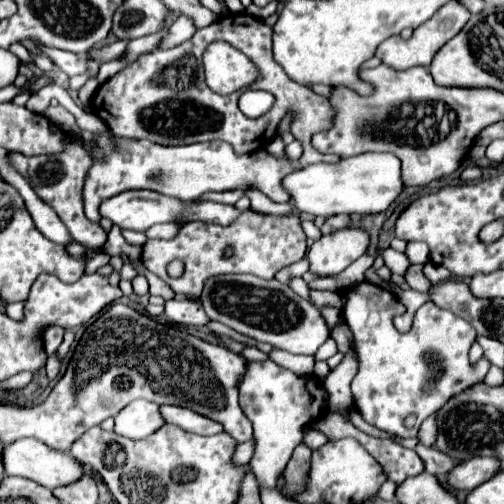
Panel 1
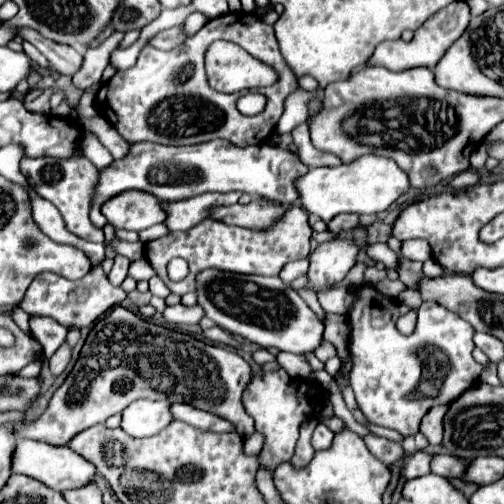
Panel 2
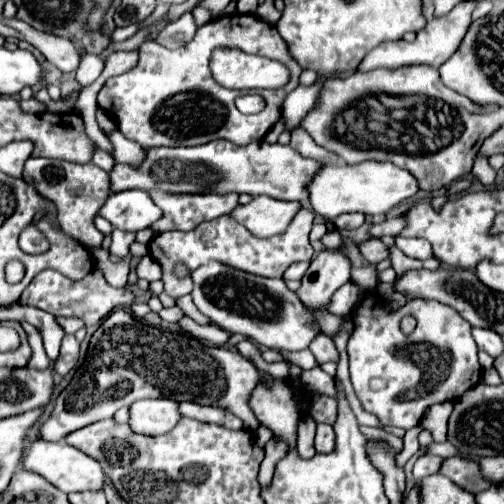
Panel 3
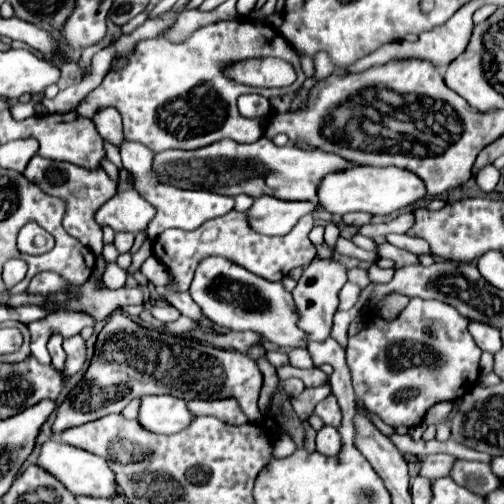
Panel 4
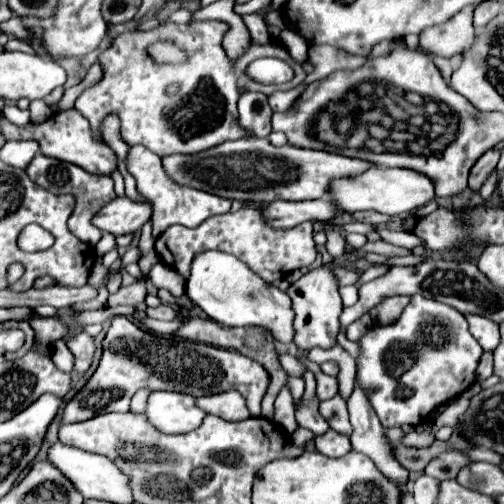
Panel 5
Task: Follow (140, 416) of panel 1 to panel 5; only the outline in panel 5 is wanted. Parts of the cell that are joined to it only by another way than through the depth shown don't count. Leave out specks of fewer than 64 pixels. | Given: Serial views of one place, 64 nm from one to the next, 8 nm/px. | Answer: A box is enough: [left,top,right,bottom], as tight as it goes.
[146,392,206,434]

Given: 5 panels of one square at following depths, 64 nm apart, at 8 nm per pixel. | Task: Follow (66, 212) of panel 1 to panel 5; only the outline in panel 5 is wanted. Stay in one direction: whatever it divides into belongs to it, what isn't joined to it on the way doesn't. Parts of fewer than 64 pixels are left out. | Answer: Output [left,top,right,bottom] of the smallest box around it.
[26,154,116,248]

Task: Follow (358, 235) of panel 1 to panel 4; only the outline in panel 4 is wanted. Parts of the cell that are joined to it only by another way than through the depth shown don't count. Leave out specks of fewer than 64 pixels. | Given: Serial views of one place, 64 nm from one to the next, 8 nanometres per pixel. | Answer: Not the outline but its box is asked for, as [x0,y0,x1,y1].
[292,258,346,340]

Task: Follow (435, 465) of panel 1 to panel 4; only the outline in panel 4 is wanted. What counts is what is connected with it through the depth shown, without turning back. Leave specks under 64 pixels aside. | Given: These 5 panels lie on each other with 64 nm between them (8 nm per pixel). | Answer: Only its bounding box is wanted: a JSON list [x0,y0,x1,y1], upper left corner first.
[450,460,502,496]

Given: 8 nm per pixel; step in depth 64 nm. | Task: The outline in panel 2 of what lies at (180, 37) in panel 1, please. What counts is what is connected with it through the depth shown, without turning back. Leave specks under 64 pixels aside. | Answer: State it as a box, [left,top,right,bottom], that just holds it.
[183,12,208,37]

